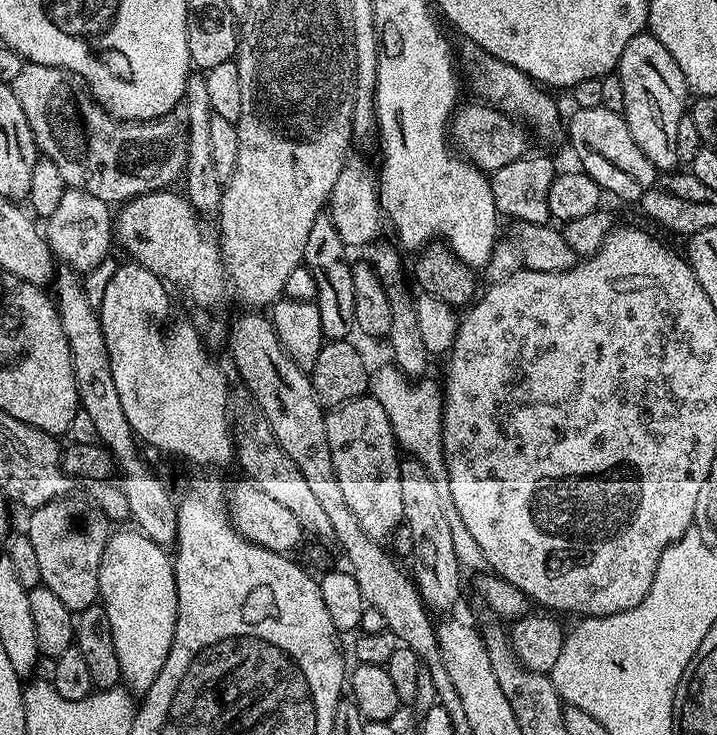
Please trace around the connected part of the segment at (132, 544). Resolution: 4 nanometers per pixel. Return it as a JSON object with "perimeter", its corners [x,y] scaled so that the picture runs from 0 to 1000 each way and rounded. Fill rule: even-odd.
{"perimeter":[[[183,722],[152,728],[137,781],[138,820],[153,841],[172,935],[180,943],[199,944],[215,933],[215,922],[237,890],[248,841],[248,803],[241,758],[199,724]]]}

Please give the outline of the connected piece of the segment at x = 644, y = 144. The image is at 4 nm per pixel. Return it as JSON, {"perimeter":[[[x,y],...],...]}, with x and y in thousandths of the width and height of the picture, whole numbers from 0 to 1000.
{"perimeter":[[[900,41],[879,52],[873,68],[868,68],[862,102],[868,106],[868,128],[873,128],[868,156],[873,171],[879,171],[879,184],[884,188],[884,193],[890,193],[895,210],[901,210],[901,215],[907,215],[909,224],[922,235],[930,237],[939,233],[948,223],[944,197],[946,166],[957,156],[957,143],[962,136],[960,113],[951,95],[946,95],[946,84],[934,79],[934,68],[929,68],[929,63],[918,57],[918,52],[912,52],[908,44]]]}

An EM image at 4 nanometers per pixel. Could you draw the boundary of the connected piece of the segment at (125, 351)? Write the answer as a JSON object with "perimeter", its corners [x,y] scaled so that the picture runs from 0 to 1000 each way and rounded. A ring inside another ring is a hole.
{"perimeter":[[[173,356],[173,361],[158,373],[151,381],[151,388],[145,392],[139,408],[137,403],[137,423],[139,427],[139,442],[142,454],[148,460],[148,476],[153,487],[153,503],[159,509],[159,525],[165,525],[165,536],[170,541],[170,558],[176,558],[176,574],[190,586],[191,595],[202,605],[219,610],[223,615],[230,615],[234,620],[247,620],[251,626],[258,626],[262,631],[269,631],[273,637],[312,637],[326,626],[326,595],[321,576],[321,522],[312,518],[312,506],[290,486],[290,479],[285,475],[285,468],[279,464],[279,457],[273,453],[273,446],[259,437],[251,435],[234,452],[234,459],[229,463],[229,439],[234,435],[234,423],[240,414],[234,410],[236,393],[230,382],[222,381],[209,367],[204,367],[195,359]]]}

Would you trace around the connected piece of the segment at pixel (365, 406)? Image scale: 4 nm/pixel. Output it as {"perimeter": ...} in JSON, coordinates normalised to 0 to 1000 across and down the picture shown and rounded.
{"perimeter":[[[509,536],[481,550],[467,551],[453,565],[455,601],[460,601],[460,623],[466,623],[466,639],[488,688],[488,699],[499,705],[499,716],[531,737],[545,731],[551,718],[559,717],[561,656],[558,654],[559,616],[555,614],[544,569],[530,547]]]}

